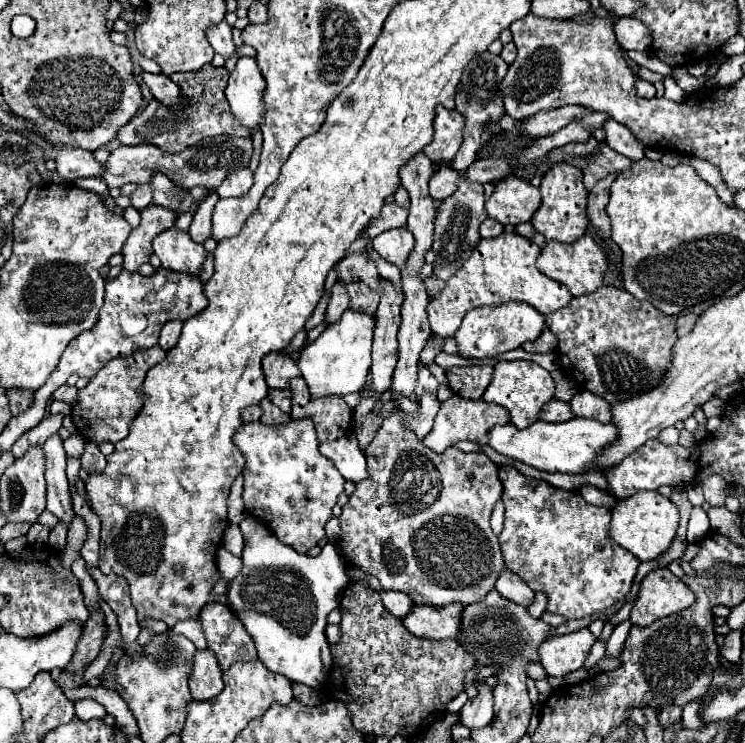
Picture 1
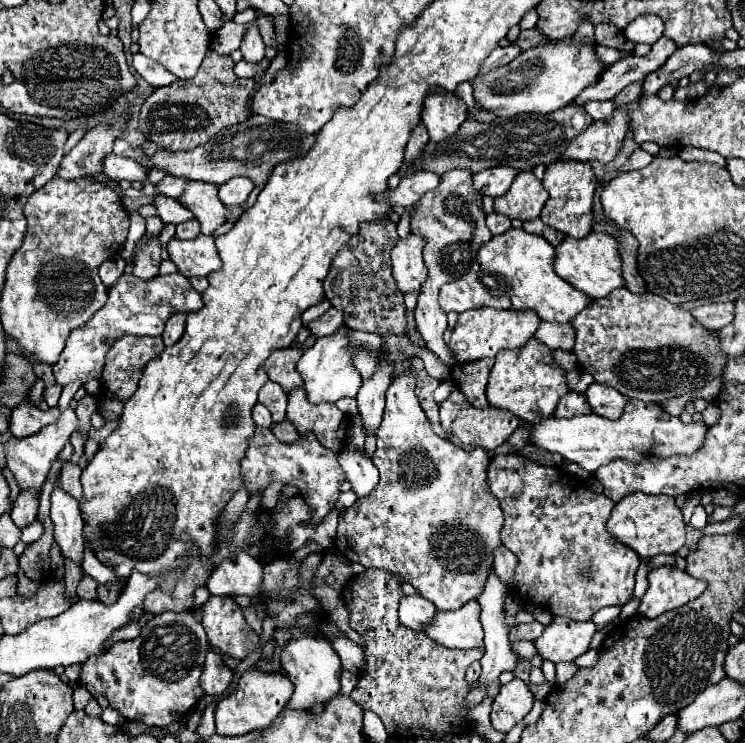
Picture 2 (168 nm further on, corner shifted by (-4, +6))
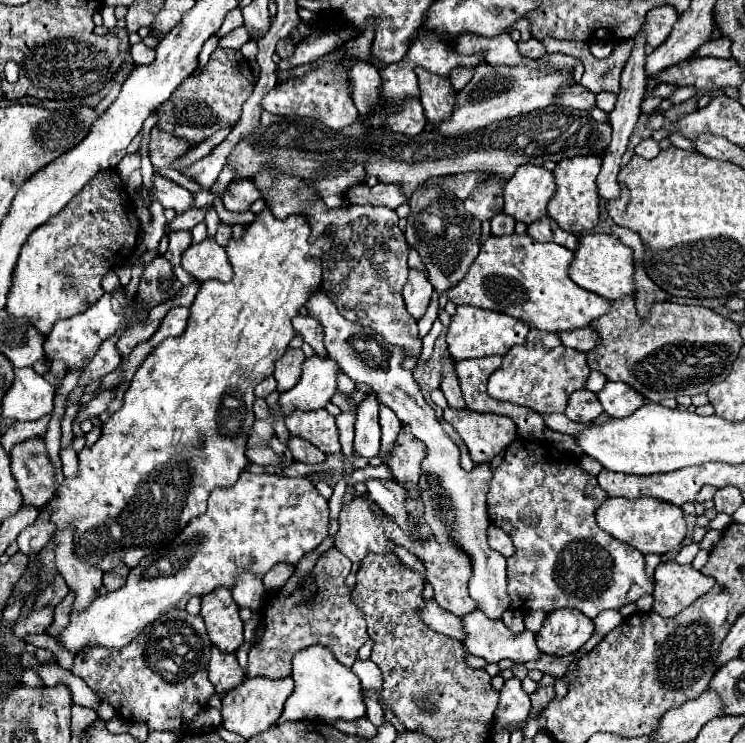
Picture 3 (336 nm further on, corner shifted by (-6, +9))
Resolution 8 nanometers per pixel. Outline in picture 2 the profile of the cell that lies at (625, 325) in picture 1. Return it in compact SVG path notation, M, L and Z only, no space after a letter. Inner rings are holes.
M626 287L614 289L608 297L594 299L590 307L586 307L586 311L582 311L582 315L572 321L572 325L576 329L574 353L578 357L578 367L594 375L596 383L610 385L630 399L662 405L672 397L696 393L704 389L712 379L722 377L726 365L726 355L720 349L718 333L700 325L682 307L672 305L654 293L634 295Z

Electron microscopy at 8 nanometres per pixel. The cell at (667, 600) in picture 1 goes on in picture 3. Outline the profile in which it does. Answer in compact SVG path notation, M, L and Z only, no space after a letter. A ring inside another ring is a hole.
M676 562L658 564L654 578L652 610L664 618L676 616L714 586L714 580L710 576L704 576L690 564L680 566Z

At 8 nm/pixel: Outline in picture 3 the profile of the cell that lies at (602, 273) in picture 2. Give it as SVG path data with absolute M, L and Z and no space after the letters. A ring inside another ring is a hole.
M584 234L578 238L578 248L574 252L574 262L570 264L570 280L584 290L600 294L602 298L614 302L628 294L634 294L632 274L634 274L634 260L632 250L624 246L612 234Z

